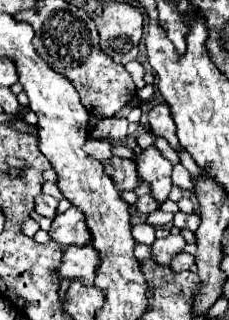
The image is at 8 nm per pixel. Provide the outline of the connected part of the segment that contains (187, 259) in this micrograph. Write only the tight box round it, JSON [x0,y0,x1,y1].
[170,251,194,271]

